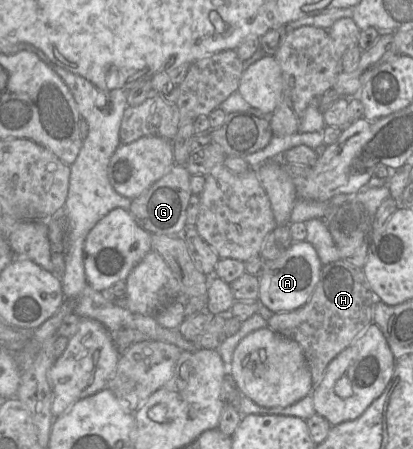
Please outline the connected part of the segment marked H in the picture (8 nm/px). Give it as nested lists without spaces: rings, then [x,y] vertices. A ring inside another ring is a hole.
[[[340,259],[322,266],[319,281],[307,303],[293,311],[274,313],[267,324],[301,346],[315,388],[328,364],[373,323],[375,300],[363,269]]]

